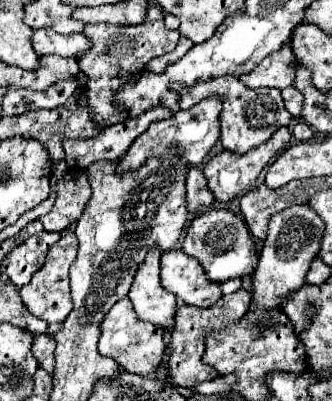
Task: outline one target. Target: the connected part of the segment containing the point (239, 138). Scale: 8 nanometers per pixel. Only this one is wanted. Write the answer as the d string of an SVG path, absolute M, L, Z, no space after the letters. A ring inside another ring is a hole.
M220 77L220 79L204 81L202 85L194 85L192 89L184 89L184 85L172 85L172 89L180 93L181 110L190 109L204 97L220 95L224 99L224 107L220 111L220 141L224 149L234 153L248 153L250 149L266 143L276 129L288 127L292 119L292 115L284 107L280 89L260 87L256 91L250 91L238 77Z

